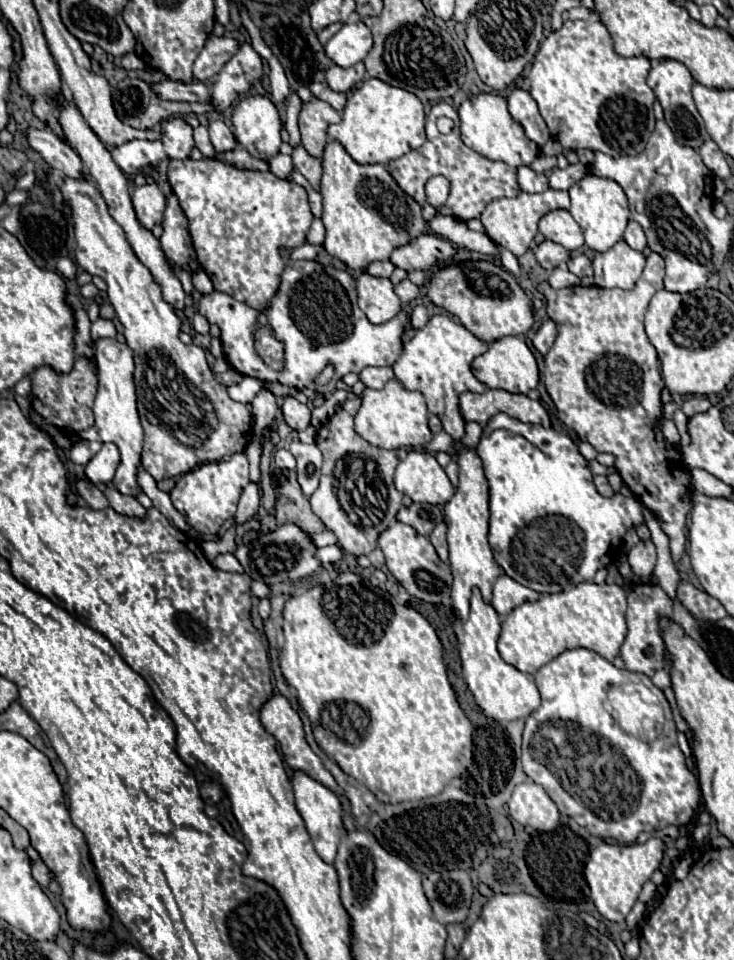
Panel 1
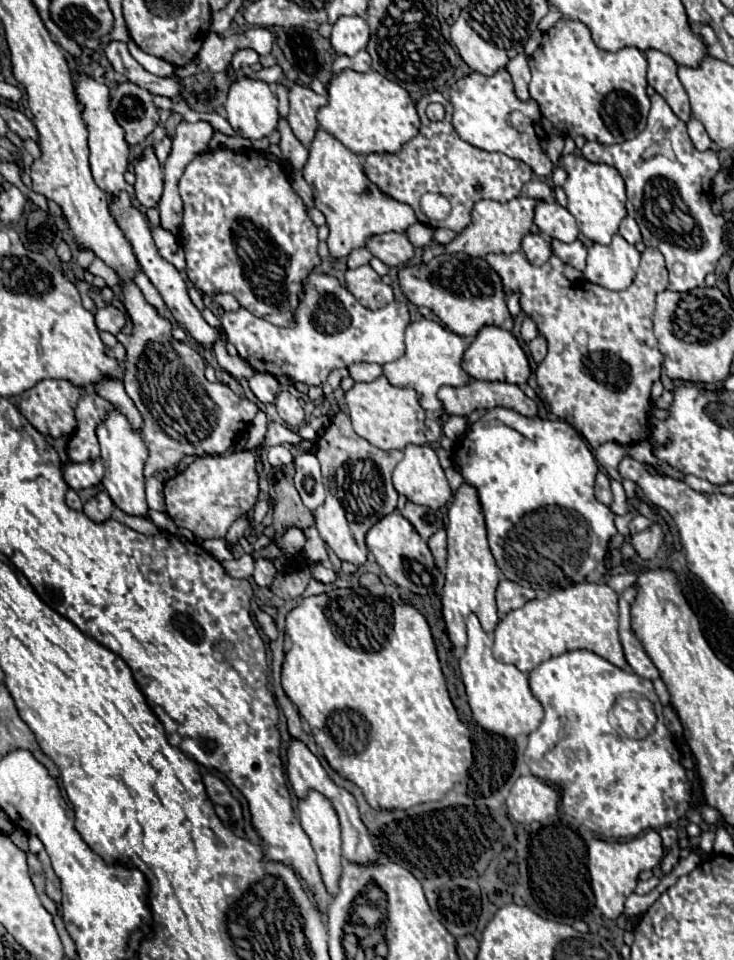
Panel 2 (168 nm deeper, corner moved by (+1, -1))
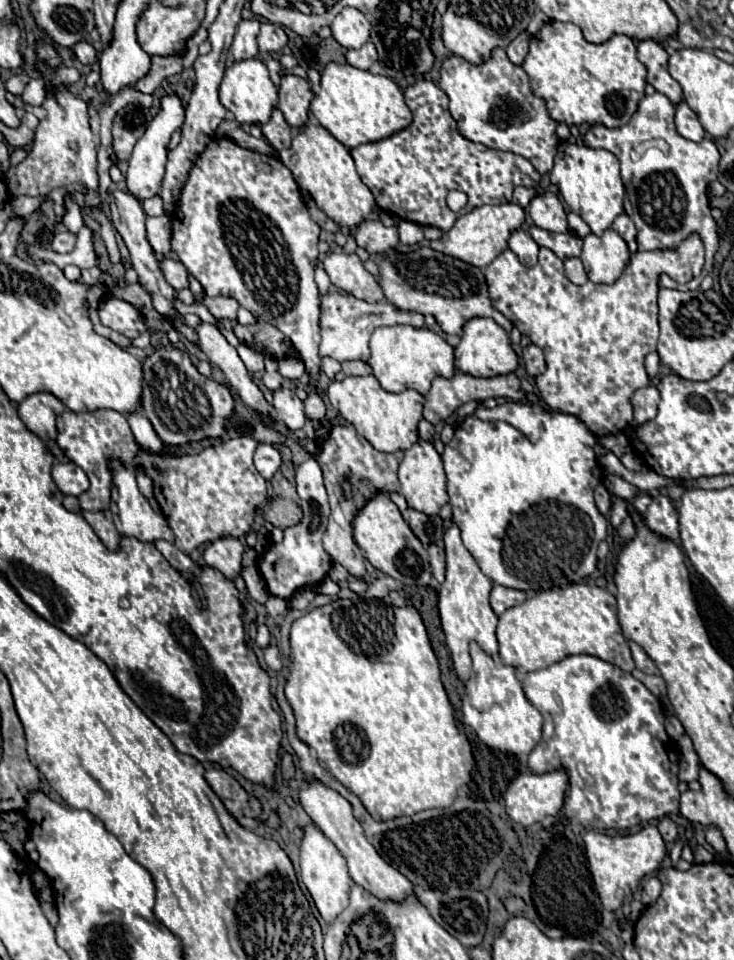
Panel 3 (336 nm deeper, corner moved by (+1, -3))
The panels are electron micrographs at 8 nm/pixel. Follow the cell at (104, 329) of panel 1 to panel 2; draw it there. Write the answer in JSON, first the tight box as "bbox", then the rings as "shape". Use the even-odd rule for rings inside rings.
{"bbox":[95,305,127,335],"shape":[[[107,305],[103,309],[97,309],[95,323],[97,323],[99,331],[109,331],[109,333],[117,335],[127,323],[127,315],[121,309],[117,309],[113,305]]]}

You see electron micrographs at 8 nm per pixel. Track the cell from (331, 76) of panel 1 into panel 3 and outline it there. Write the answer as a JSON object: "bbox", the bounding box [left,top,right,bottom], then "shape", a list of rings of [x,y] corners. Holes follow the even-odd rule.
{"bbox":[345,43,377,69],"shape":[[[365,43],[361,49],[349,49],[345,53],[345,59],[349,65],[359,69],[369,69],[377,61],[377,51],[371,43]]]}

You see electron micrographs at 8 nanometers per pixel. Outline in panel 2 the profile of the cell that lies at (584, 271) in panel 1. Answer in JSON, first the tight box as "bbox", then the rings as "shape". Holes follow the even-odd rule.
{"bbox":[551,239,587,271],"shape":[[[551,239],[551,249],[553,253],[565,263],[565,265],[571,265],[579,271],[585,269],[585,257],[587,257],[587,247],[575,239],[571,243],[563,243],[559,239]]]}

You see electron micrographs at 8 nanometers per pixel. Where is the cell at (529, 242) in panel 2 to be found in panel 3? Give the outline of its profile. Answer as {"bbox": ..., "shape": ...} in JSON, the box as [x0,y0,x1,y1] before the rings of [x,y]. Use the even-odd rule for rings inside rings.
{"bbox":[509,229,539,265],"shape":[[[521,229],[511,233],[509,239],[509,249],[513,253],[517,253],[519,261],[523,265],[535,265],[537,263],[537,253],[539,253],[539,245],[533,241],[533,237]]]}

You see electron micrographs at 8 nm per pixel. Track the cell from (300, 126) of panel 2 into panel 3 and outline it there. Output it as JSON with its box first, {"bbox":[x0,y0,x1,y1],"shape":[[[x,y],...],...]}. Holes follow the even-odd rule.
{"bbox":[279,75,313,129],"shape":[[[283,75],[279,87],[279,109],[285,115],[285,121],[299,129],[309,119],[309,105],[313,99],[311,85],[295,75]]]}

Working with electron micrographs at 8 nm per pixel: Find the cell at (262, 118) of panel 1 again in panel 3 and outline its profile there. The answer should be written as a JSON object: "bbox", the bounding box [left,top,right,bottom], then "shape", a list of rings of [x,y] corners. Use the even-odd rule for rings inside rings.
{"bbox":[219,59,277,125],"shape":[[[247,59],[247,61],[233,63],[225,71],[225,77],[219,89],[219,99],[223,107],[231,111],[235,121],[245,123],[245,125],[263,125],[265,121],[269,121],[271,111],[277,105],[277,87],[271,83],[265,63],[257,59]]]}

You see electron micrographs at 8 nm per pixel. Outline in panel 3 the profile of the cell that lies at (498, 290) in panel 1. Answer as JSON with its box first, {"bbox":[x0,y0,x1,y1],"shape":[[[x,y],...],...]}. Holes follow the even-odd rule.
{"bbox":[379,247,513,337],"shape":[[[419,247],[411,253],[391,251],[381,261],[379,271],[381,271],[379,285],[385,293],[385,297],[397,309],[433,315],[437,319],[439,327],[449,335],[461,337],[465,323],[475,317],[491,317],[505,331],[511,331],[511,327],[513,327],[513,323],[491,305],[489,285],[485,281],[483,271],[461,259],[437,253],[431,247]],[[389,259],[397,259],[397,261],[389,261]]]}

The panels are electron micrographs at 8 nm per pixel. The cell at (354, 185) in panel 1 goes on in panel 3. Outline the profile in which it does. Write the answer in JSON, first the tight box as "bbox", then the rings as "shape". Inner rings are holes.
{"bbox":[279,123,399,235],"shape":[[[309,123],[305,125],[293,139],[293,145],[289,149],[279,151],[279,159],[283,161],[283,165],[293,173],[297,185],[305,191],[311,193],[311,197],[315,199],[317,207],[329,217],[333,219],[339,227],[347,227],[351,231],[351,235],[357,231],[357,225],[361,225],[361,221],[371,221],[373,217],[377,217],[383,225],[399,225],[397,217],[385,213],[383,209],[377,207],[377,203],[373,201],[373,193],[369,191],[369,187],[359,179],[355,165],[353,165],[353,157],[349,153],[349,149],[345,145],[341,145],[327,129],[323,129],[319,123]]]}

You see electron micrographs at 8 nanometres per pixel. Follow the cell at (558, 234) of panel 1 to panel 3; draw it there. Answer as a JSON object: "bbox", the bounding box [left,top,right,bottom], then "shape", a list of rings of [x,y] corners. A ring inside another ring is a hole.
{"bbox":[527,185,569,233],"shape":[[[553,185],[543,195],[537,195],[531,201],[527,213],[533,219],[533,223],[545,231],[553,231],[553,233],[567,233],[569,231],[567,215],[563,211],[561,201],[557,199],[557,189]]]}

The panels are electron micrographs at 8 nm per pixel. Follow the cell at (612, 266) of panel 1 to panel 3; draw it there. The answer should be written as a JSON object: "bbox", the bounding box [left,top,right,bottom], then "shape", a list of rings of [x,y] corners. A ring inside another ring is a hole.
{"bbox":[581,229,631,285],"shape":[[[607,229],[601,237],[591,233],[583,239],[581,261],[593,283],[613,285],[613,281],[625,271],[625,265],[629,265],[629,259],[631,251],[627,243],[613,229]]]}

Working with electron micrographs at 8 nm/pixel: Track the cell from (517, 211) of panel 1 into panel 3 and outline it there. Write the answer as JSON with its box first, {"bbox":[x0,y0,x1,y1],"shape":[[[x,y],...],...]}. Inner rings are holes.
{"bbox":[431,203,525,269],"shape":[[[503,203],[503,205],[483,205],[477,207],[465,215],[461,215],[453,229],[443,233],[443,237],[439,241],[431,241],[431,249],[457,257],[469,265],[475,265],[479,269],[485,269],[485,265],[489,265],[489,261],[493,261],[493,257],[497,257],[497,253],[503,253],[509,247],[509,237],[515,229],[519,229],[525,221],[525,209],[521,205],[515,203]]]}

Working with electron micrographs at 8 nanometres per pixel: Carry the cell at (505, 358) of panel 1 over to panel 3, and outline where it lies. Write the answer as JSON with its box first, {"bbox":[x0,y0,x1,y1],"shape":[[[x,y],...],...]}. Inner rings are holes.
{"bbox":[455,317,519,377],"shape":[[[475,317],[463,327],[463,337],[455,347],[455,367],[473,377],[497,377],[505,373],[515,373],[519,367],[519,357],[511,347],[511,339],[503,327],[493,319]]]}

